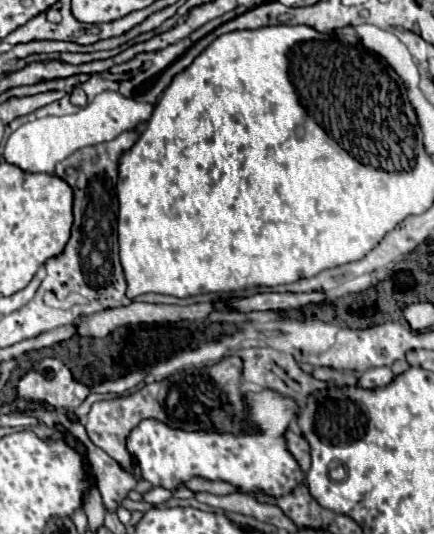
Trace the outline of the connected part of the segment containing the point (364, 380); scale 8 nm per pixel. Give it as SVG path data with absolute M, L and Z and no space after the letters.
M378 366L378 368L370 368L370 370L362 372L358 378L358 384L362 388L380 388L380 386L386 386L392 378L394 378L394 374L388 366Z

